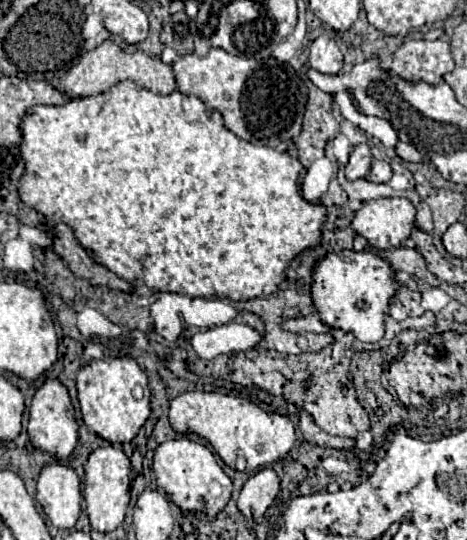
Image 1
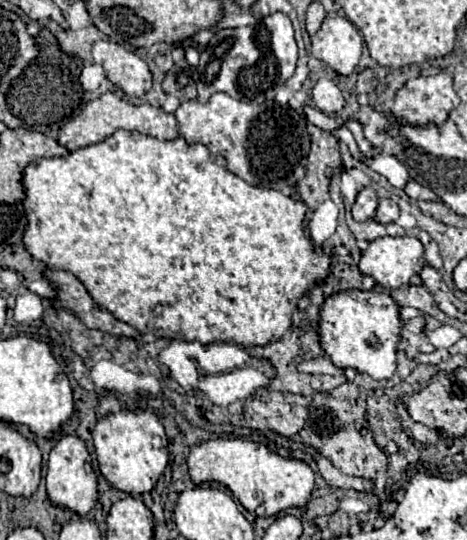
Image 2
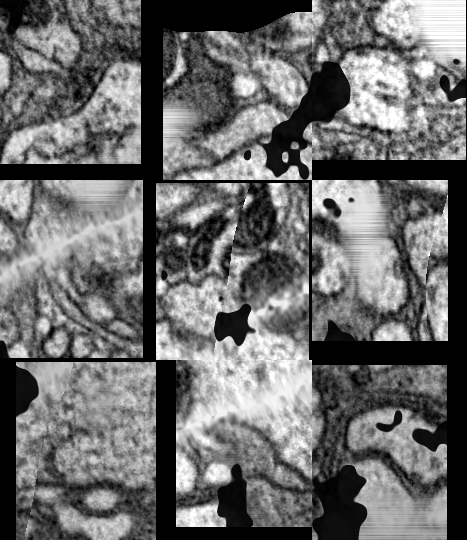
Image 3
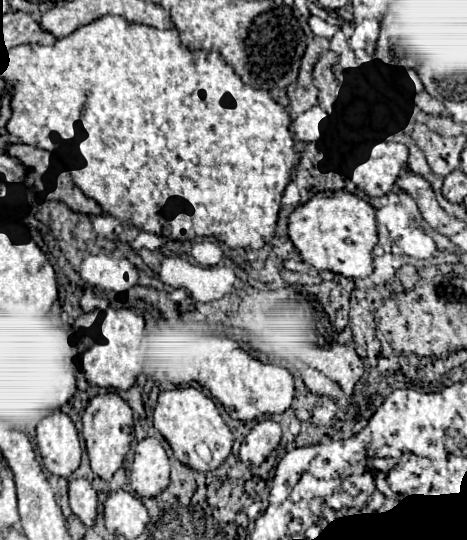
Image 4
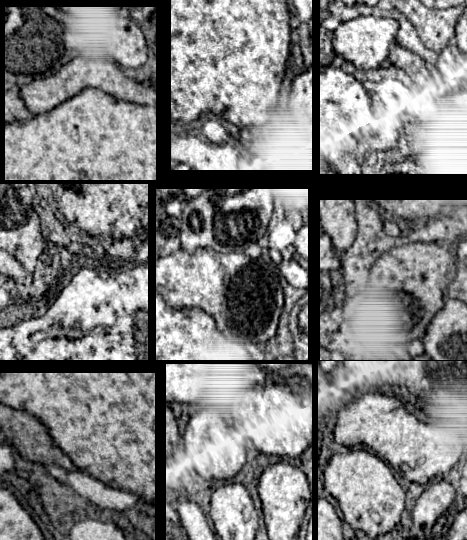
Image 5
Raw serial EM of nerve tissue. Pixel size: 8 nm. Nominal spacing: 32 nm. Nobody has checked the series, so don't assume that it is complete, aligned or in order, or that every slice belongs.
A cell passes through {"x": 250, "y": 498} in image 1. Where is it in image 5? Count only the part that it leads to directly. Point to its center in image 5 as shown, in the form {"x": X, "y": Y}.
{"x": 439, "y": 499}

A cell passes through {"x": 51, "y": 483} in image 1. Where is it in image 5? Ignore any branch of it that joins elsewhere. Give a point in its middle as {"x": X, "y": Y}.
{"x": 234, "y": 517}

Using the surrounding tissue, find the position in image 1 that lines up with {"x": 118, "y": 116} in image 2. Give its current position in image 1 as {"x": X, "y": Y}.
{"x": 114, "y": 67}

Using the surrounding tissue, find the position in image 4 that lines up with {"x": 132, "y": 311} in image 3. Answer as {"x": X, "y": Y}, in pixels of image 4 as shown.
{"x": 435, "y": 85}

